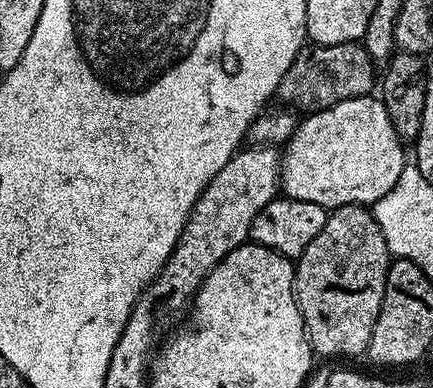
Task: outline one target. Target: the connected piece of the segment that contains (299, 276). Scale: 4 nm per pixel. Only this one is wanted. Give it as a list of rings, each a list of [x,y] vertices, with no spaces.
[[[351,204],[333,208],[322,226],[318,238],[306,246],[306,250],[294,264],[294,287],[296,304],[304,319],[304,331],[308,334],[308,343],[317,357],[320,356],[356,356],[367,353],[368,343],[374,330],[374,322],[380,313],[384,287],[388,277],[390,253],[382,230],[365,205]]]

